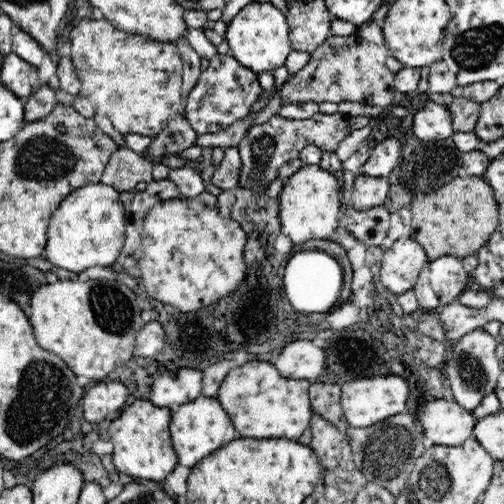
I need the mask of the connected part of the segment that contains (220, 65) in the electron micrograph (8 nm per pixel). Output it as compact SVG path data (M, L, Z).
M216 53L204 64L201 78L196 80L196 84L188 92L183 103L182 117L186 117L184 122L190 123L196 136L220 132L246 117L258 94L263 94L263 89L260 88L257 74L253 70L242 66L231 54Z

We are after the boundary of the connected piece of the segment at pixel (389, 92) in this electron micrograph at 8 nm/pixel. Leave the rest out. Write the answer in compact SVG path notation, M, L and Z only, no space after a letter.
M370 20L356 26L356 30L347 36L331 34L322 46L308 56L308 62L287 78L278 90L281 98L280 108L287 104L303 102L359 102L373 107L389 106L398 92L395 88L395 74L386 67L386 58L390 56L383 28Z

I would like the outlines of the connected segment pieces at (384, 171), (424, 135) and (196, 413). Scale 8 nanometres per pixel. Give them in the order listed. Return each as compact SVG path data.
M388 136L370 145L369 159L363 163L361 174L368 176L388 176L398 164L402 150L400 139Z
M429 100L414 116L414 134L420 140L444 140L454 132L453 118L446 105Z
M200 395L192 402L177 405L173 408L170 422L171 441L178 455L178 462L184 466L194 466L194 462L200 462L210 452L218 450L220 446L228 444L236 438L234 424L230 424L230 416L226 416L225 408L216 397Z

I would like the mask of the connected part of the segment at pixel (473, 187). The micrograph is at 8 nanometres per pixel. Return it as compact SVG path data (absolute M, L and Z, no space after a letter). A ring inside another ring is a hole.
M468 175L455 177L442 188L424 196L417 196L411 203L414 219L408 232L427 254L427 260L450 255L464 258L476 254L499 224L499 206L493 188L483 177Z

